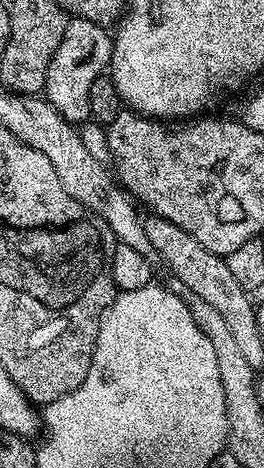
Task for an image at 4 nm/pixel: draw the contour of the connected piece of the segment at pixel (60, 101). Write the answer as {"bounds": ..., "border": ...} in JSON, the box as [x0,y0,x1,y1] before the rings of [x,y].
{"bounds":[43,18,113,124],"border":[[[85,18],[67,23],[61,43],[50,60],[43,93],[49,104],[68,122],[84,124],[90,118],[90,84],[109,69],[112,60],[113,35],[105,27]]]}

